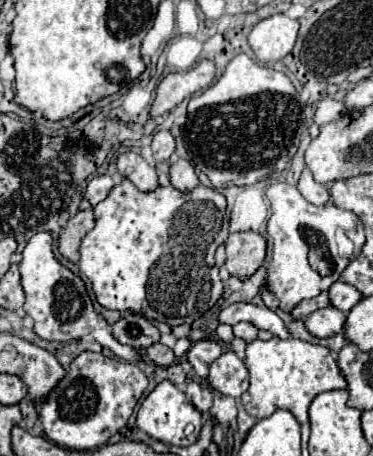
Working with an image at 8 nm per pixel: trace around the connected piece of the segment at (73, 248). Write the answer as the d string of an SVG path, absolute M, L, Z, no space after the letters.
M79 210L73 218L69 218L67 226L59 236L59 252L71 262L79 260L79 244L89 230L93 230L95 218L93 210Z

